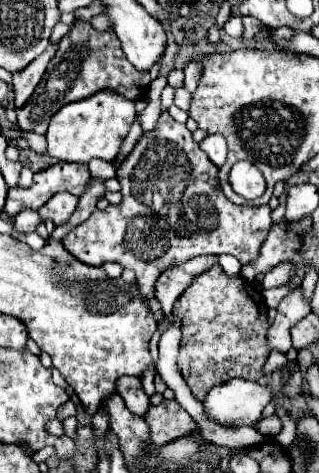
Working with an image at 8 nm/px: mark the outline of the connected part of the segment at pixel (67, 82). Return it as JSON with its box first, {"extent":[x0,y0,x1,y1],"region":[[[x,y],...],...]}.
{"extent":[17,22,149,134],"region":[[[75,22],[69,34],[61,38],[59,48],[51,58],[49,68],[35,88],[31,100],[21,110],[17,110],[17,126],[21,130],[45,134],[51,116],[65,104],[85,100],[87,96],[103,90],[111,90],[127,100],[139,100],[139,96],[145,96],[149,82],[149,72],[137,70],[123,56],[123,50],[119,48],[119,40],[113,30],[99,32],[91,26],[91,22]]]}

